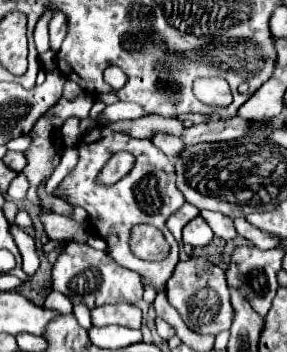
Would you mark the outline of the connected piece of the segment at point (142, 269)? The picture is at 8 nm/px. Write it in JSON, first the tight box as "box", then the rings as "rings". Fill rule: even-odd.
{"box":[54,126,184,291],"rings":[[[97,126],[84,134],[76,149],[78,149],[78,163],[58,183],[58,187],[54,189],[54,195],[58,197],[58,189],[60,189],[60,193],[66,195],[66,201],[70,205],[86,209],[90,229],[94,227],[96,235],[106,241],[106,253],[118,265],[140,273],[142,283],[152,285],[156,291],[164,291],[164,285],[166,285],[168,277],[172,275],[172,271],[178,263],[178,243],[172,237],[172,233],[168,231],[166,219],[184,205],[184,197],[176,189],[176,183],[174,183],[176,177],[174,177],[172,161],[164,153],[160,153],[160,149],[156,149],[150,139],[133,138],[104,126]],[[120,151],[128,151],[128,153],[134,155],[136,163],[134,163],[132,171],[126,177],[122,177],[118,183],[114,183],[112,187],[106,187],[102,183],[98,183],[100,169],[110,161],[110,157],[114,153],[120,153]],[[136,223],[150,223],[166,235],[166,239],[170,243],[168,259],[164,259],[164,261],[134,259],[134,255],[128,247],[128,237],[130,237],[130,229]]]}

